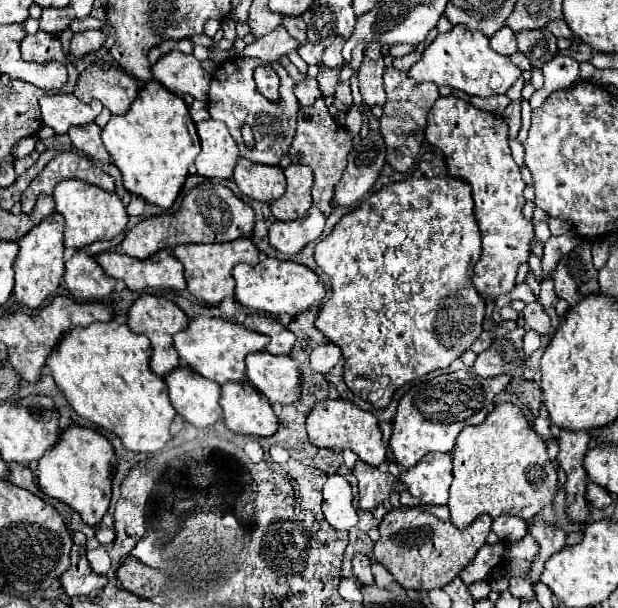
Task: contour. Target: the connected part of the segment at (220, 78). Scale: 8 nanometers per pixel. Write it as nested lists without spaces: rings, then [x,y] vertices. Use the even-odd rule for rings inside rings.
[[[229,59],[225,63],[221,63],[213,75],[211,81],[211,89],[209,89],[209,113],[213,119],[223,121],[233,139],[239,145],[241,157],[253,161],[253,163],[265,163],[265,165],[279,165],[281,157],[289,151],[289,145],[293,141],[296,134],[297,111],[297,97],[293,93],[295,89],[295,81],[289,77],[289,73],[283,69],[283,65],[273,65],[273,69],[279,73],[281,79],[281,87],[279,87],[279,101],[269,101],[265,99],[257,87],[255,87],[255,79],[253,79],[253,71],[259,65],[259,59]],[[243,123],[251,125],[253,129],[253,137],[255,137],[255,145],[253,149],[249,149],[243,143],[241,137],[241,127]]]

